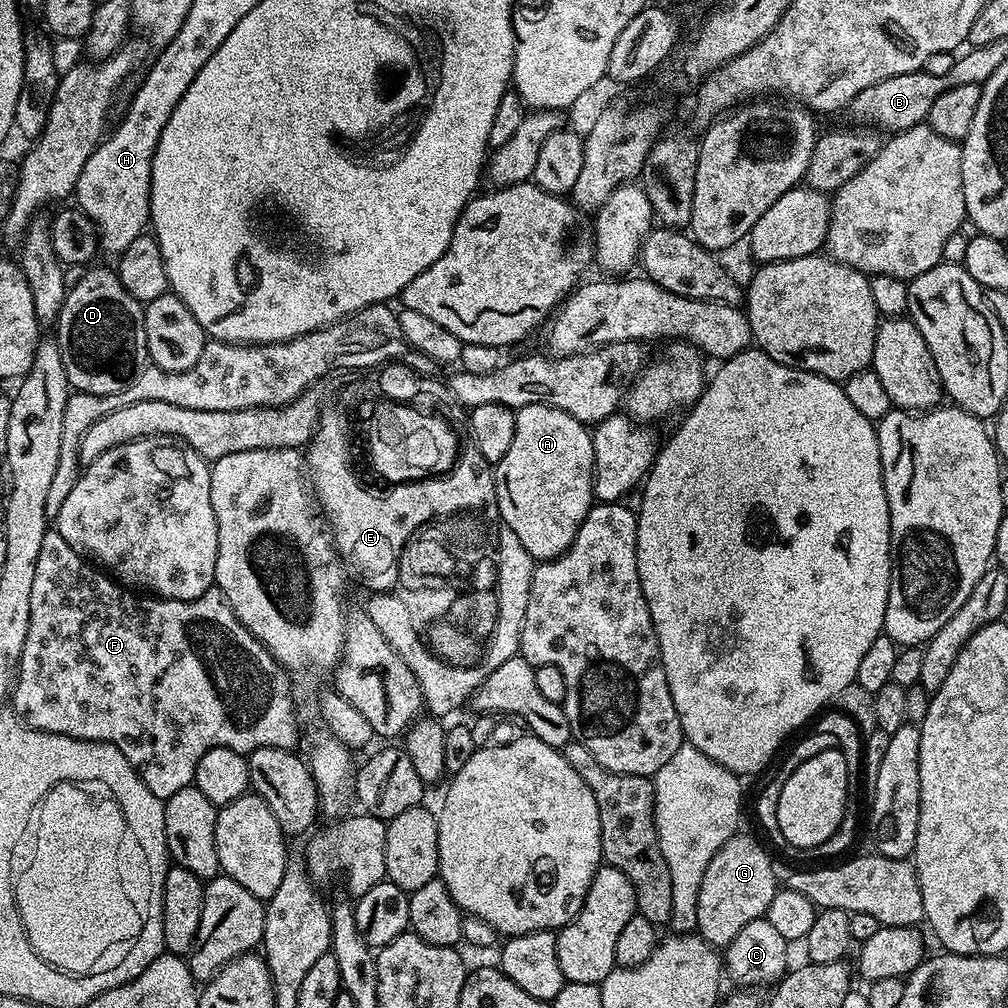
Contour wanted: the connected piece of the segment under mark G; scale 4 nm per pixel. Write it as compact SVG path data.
M732 836L710 858L706 874L702 874L702 890L698 890L698 922L696 932L717 950L728 947L746 926L746 922L761 919L767 913L774 894L778 891L776 872L768 852L752 836Z

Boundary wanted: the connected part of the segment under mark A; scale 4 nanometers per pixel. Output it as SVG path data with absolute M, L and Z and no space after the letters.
M531 404L516 412L514 442L510 442L510 450L506 450L504 457L494 465L496 512L504 519L503 527L518 534L522 546L526 546L526 554L530 554L533 561L558 558L570 546L570 542L574 542L578 526L582 526L594 503L593 470L594 446L591 431L586 425L570 418L570 414L545 404Z

